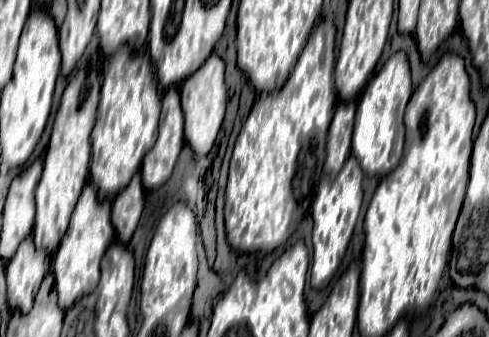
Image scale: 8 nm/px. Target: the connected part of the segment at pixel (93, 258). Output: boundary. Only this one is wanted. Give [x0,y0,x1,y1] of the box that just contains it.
[53,181,115,309]

